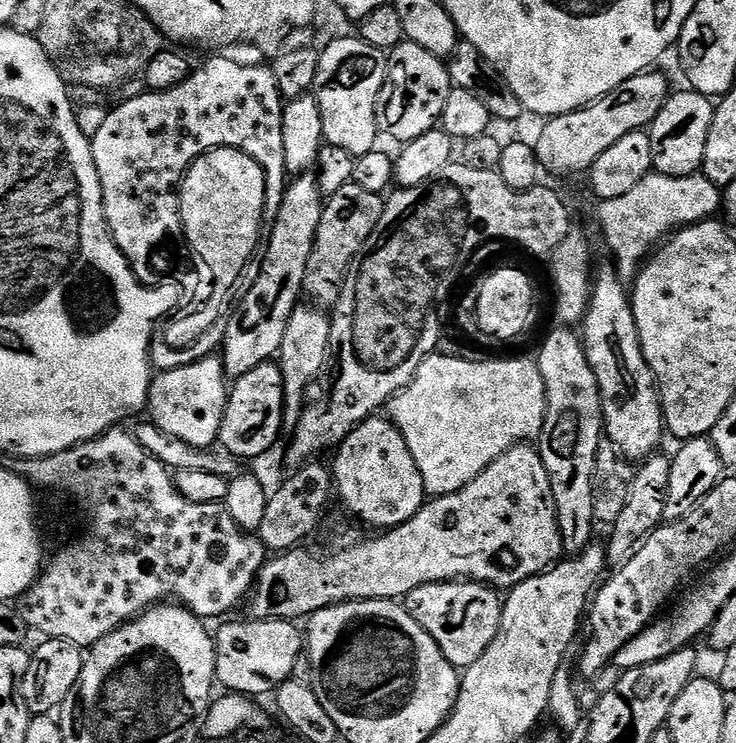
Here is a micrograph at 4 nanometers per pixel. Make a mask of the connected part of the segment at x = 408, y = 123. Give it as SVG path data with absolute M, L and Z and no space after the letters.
M405 42L391 49L387 57L388 73L376 103L376 127L403 146L414 138L422 138L422 134L433 131L441 123L453 89L452 79L447 63L422 50L422 46Z

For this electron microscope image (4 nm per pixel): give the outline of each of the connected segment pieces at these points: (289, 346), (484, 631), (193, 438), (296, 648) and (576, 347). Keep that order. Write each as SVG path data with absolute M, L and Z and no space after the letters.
M308 302L297 304L290 314L290 322L286 322L286 334L282 334L282 346L278 353L278 363L282 382L284 383L284 428L295 428L304 412L304 405L309 399L308 387L321 379L330 355L328 343L332 322L329 313L319 306Z
M475 582L423 584L418 586L418 590L410 590L410 594L404 597L402 603L414 618L414 622L418 622L418 626L422 626L422 630L426 630L426 634L430 634L430 638L434 638L434 642L438 642L442 654L457 670L469 668L471 664L478 662L478 658L482 658L482 654L486 654L490 642L494 642L494 638L498 634L502 596L497 589L489 588L486 584Z
M213 354L193 364L183 364L165 372L157 371L153 375L152 385L148 391L146 412L147 415L152 415L149 416L151 423L156 424L158 430L170 434L170 438L178 438L182 442L188 443L190 447L208 450L213 447L211 444L215 445L219 441L229 391L230 384L224 374L223 359L219 355Z
M243 619L215 629L216 680L224 683L229 693L261 698L292 679L294 662L305 651L306 640L293 621Z
M559 326L544 340L540 348L540 373L546 390L546 414L544 425L538 437L538 451L546 466L546 474L550 474L550 490L554 490L554 506L558 514L558 530L562 534L564 550L568 556L576 556L585 552L593 543L592 528L596 524L594 514L594 498L592 497L592 479L594 478L594 458L598 458L598 446L604 431L604 415L602 414L602 398L598 390L598 378L590 366L588 356L584 353L584 345L579 335L572 336L573 329Z

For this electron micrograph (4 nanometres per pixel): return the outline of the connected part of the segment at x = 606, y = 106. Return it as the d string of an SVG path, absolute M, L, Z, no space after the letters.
M656 71L642 72L622 82L622 86L610 90L610 94L587 104L585 108L551 117L545 123L548 125L541 130L540 137L534 140L541 169L545 173L557 172L560 176L568 176L571 172L587 173L602 153L624 135L651 129L654 118L658 118L658 110L662 110L670 95L667 78Z

